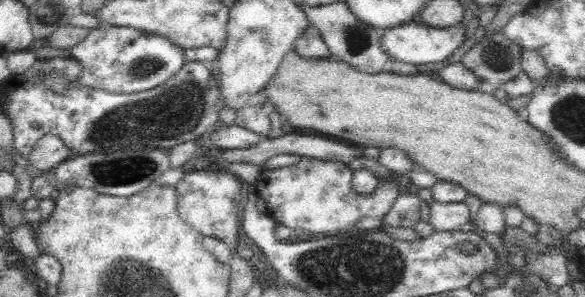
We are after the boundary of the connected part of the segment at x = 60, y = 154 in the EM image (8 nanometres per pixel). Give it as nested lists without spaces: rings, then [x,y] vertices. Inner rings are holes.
[[[46,134],[38,140],[38,143],[26,154],[27,166],[37,171],[51,172],[60,162],[72,157],[68,147],[62,145],[57,136]]]

